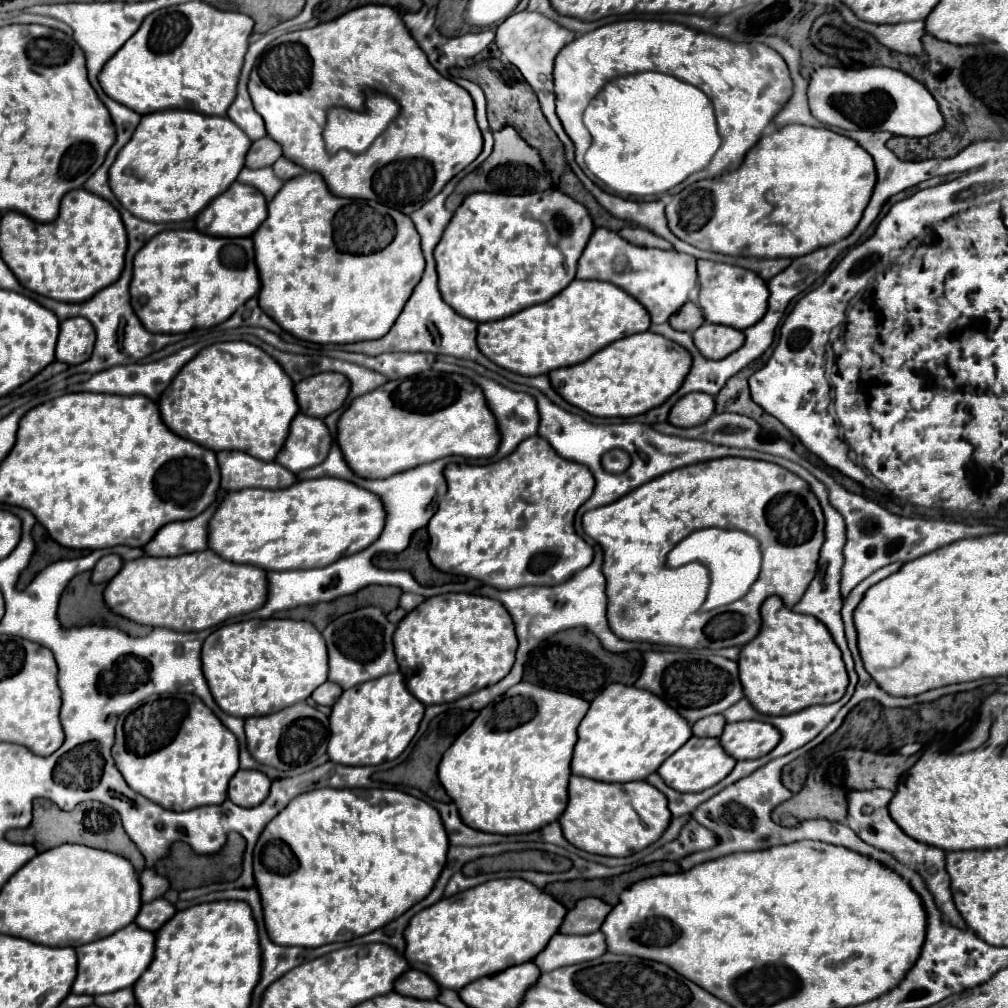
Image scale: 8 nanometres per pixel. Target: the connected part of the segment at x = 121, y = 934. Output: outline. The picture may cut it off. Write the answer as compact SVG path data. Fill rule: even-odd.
M130 923L128 927L112 933L110 937L86 943L76 947L78 953L78 975L72 983L72 993L82 995L102 995L102 993L114 993L118 989L132 987L140 973L148 969L154 957L154 933L140 929L136 923Z

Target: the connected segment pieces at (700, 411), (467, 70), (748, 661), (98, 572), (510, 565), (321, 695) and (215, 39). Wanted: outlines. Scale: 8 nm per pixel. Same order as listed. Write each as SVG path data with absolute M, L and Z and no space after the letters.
M688 393L670 409L668 421L676 427L696 427L714 413L714 397L708 393Z
M476 63L476 65L464 67L464 69L454 69L452 75L454 75L454 77L470 79L470 81L478 83L478 85L484 89L490 129L492 129L492 131L498 131L498 129L502 129L504 125L516 127L516 131L522 135L522 139L524 139L530 147L538 149L538 153L540 153L540 157L542 157L546 169L548 169L550 175L552 175L554 187L560 189L560 191L564 191L564 193L568 193L568 195L572 195L578 203L582 203L582 205L590 211L590 215L592 215L596 227L606 227L606 229L618 231L618 229L622 229L622 227L626 225L624 221L612 217L606 209L602 209L602 207L594 201L594 197L584 189L584 185L580 183L580 179L572 173L570 165L568 165L566 159L564 159L564 147L562 147L562 143L560 143L558 137L552 133L552 129L548 127L544 115L540 113L538 99L536 99L536 103L532 103L532 101L534 101L534 95L532 95L532 89L530 89L530 87L526 87L526 85L524 85L524 87L510 87L510 85L506 85L486 63Z
M768 597L760 609L762 629L742 647L738 667L746 699L764 715L790 715L812 705L842 699L848 673L828 629L812 615L794 613L780 597Z
M104 555L96 563L90 581L92 583L108 583L120 571L120 567L122 567L122 559L118 555Z
M528 437L524 439L514 453L510 453L508 457L496 461L496 463L490 463L490 465L480 465L480 467L474 467L474 465L464 465L464 463L450 463L446 465L444 469L444 477L446 477L446 483L448 483L448 493L446 497L440 501L438 505L438 511L434 513L434 517L430 519L428 523L428 535L432 539L432 545L428 549L428 555L430 555L430 561L434 567L442 569L442 571L452 571L452 573L464 573L464 575L470 575L486 585L492 585L492 587L498 587L498 589L514 589L514 587L522 587L522 585L558 585L558 583L564 583L568 581L568 577L572 577L576 571L588 567L592 563L592 547L576 535L574 531L574 515L576 515L576 509L592 495L594 491L594 477L592 473L580 465L580 463L574 463L574 461L568 461L568 459L562 459L550 445L546 439L542 437Z
M326 681L322 683L314 693L312 693L312 699L318 703L318 705L334 705L336 699L342 695L342 687L332 683L332 681Z
M204 1L160 9L150 13L140 29L108 59L98 81L110 99L140 115L166 109L226 115L236 97L236 81L252 27L254 21L248 15L220 11Z

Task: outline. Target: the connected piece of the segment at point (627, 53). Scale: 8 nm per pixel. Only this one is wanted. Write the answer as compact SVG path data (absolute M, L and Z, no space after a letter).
M626 19L626 21L616 21L616 23L610 23L610 25L604 25L596 31L590 31L590 33L578 37L578 39L574 39L570 45L566 45L556 55L554 73L552 73L554 75L554 95L556 95L556 115L560 117L560 123L564 125L566 135L572 139L574 147L576 147L576 163L582 167L582 171L586 171L584 153L588 151L588 147L592 143L590 133L586 131L586 127L582 123L584 109L588 107L592 97L608 81L616 79L620 75L630 75L630 73L640 73L640 71L664 71L672 77L680 77L682 81L692 83L694 87L702 89L714 105L722 145L716 151L710 165L706 169L702 169L700 173L688 177L688 181L684 181L680 185L680 189L694 183L694 181L712 179L712 177L718 177L722 173L738 169L744 161L744 155L760 141L764 127L772 121L772 117L784 107L784 103L792 95L792 77L790 77L788 65L768 45L762 45L762 43L732 43L728 39L714 37L710 33L702 33L702 31L684 27L680 23L668 23L668 21Z

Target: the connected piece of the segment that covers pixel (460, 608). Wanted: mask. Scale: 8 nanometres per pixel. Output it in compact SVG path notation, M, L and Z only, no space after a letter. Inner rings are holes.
M444 593L430 597L412 609L394 631L394 651L400 671L406 677L408 691L424 705L452 703L464 695L498 683L510 673L516 647L518 639L514 635L514 623L504 605L496 599L472 593Z

